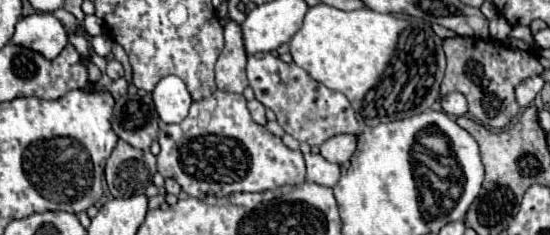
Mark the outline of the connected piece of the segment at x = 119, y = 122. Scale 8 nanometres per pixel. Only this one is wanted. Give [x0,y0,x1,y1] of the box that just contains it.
[112,94,158,150]

